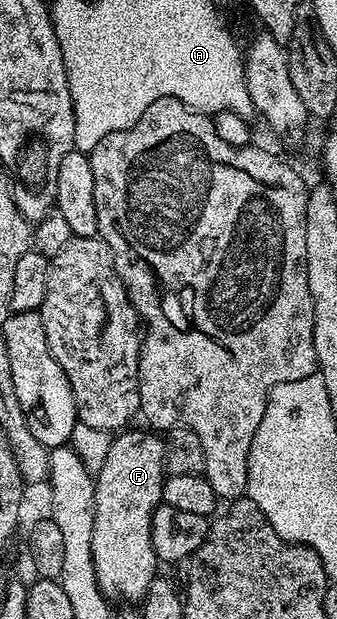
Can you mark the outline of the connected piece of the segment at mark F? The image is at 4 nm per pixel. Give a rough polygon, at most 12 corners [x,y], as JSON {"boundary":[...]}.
{"boundary":[[121,431],[94,473],[98,586],[143,601],[164,441]]}

